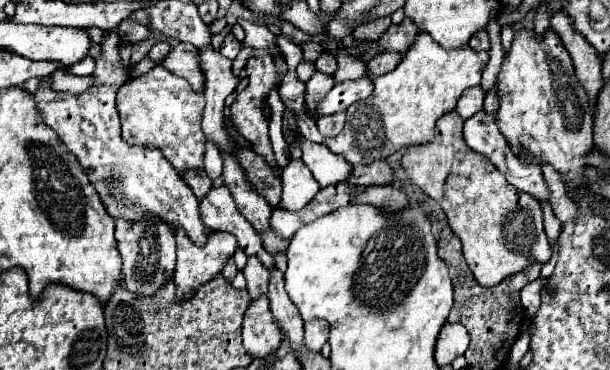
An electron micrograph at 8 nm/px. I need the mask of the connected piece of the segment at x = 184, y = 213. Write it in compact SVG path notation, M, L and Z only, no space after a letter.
M112 28L104 34L100 44L102 52L96 56L94 84L82 94L56 92L50 84L50 76L40 78L40 88L32 94L36 108L40 110L44 124L48 124L66 144L66 148L78 158L112 218L122 218L130 224L142 218L160 218L172 228L182 228L196 246L204 246L208 232L200 222L198 200L192 194L192 188L182 180L182 176L172 168L160 150L130 146L120 136L116 92L130 78L132 70L132 66L126 68L120 60L120 42L118 28Z

